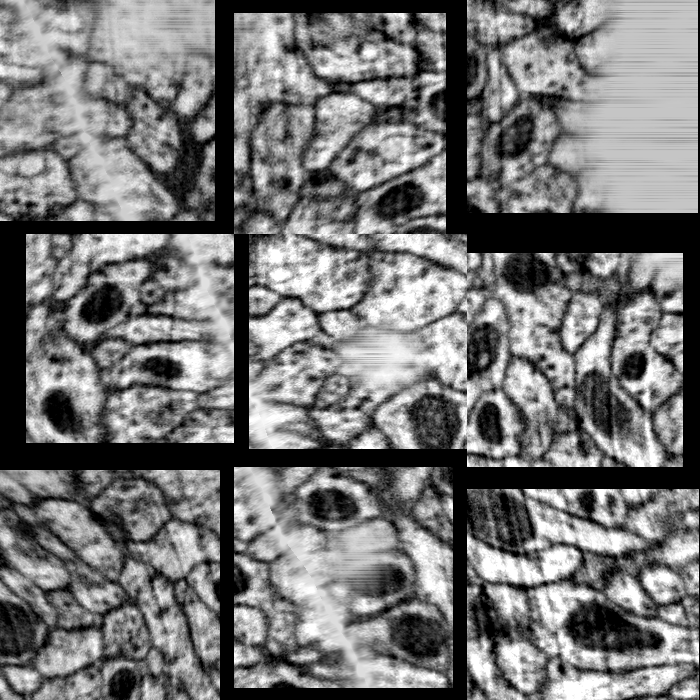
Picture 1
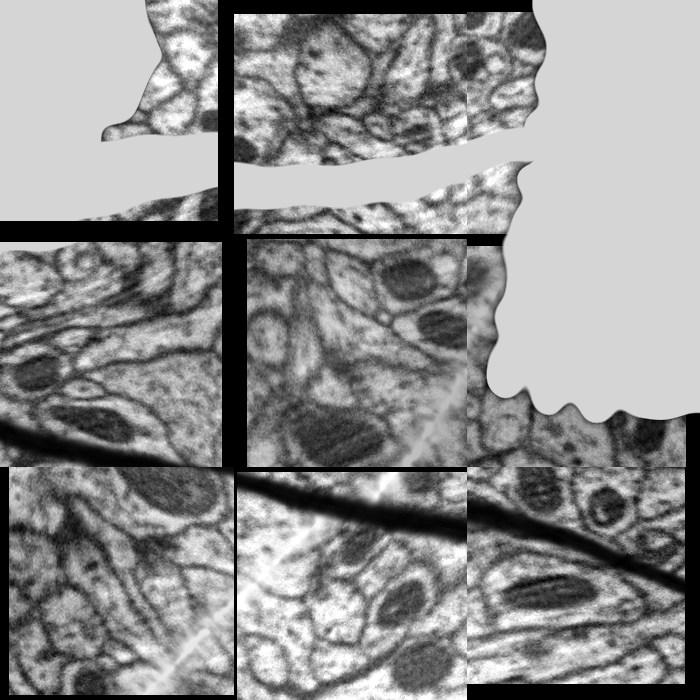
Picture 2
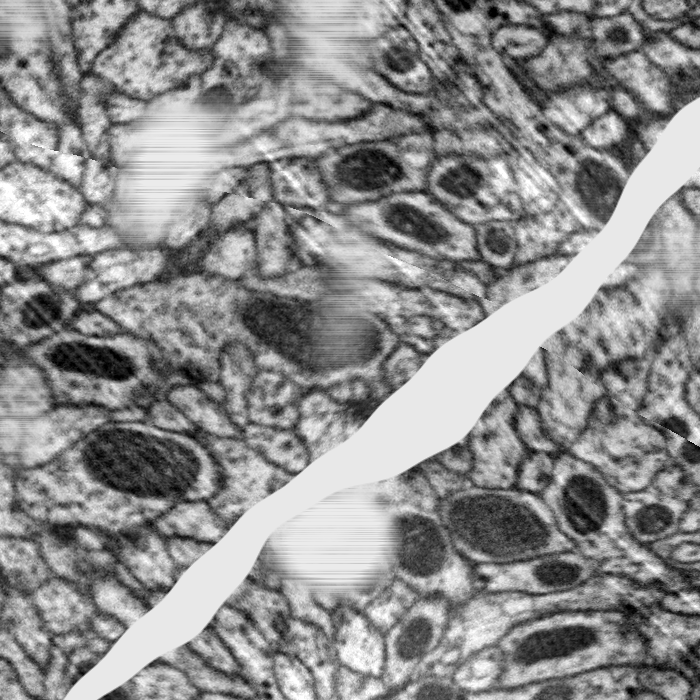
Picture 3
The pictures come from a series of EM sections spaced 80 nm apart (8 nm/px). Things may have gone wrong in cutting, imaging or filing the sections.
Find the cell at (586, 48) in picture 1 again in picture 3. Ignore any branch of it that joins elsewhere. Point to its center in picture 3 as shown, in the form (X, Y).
(571, 111)

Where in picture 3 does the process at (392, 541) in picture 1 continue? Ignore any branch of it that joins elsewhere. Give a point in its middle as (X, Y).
(384, 614)

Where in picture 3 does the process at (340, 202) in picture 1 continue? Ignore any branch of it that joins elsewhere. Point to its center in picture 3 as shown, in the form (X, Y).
(297, 183)

